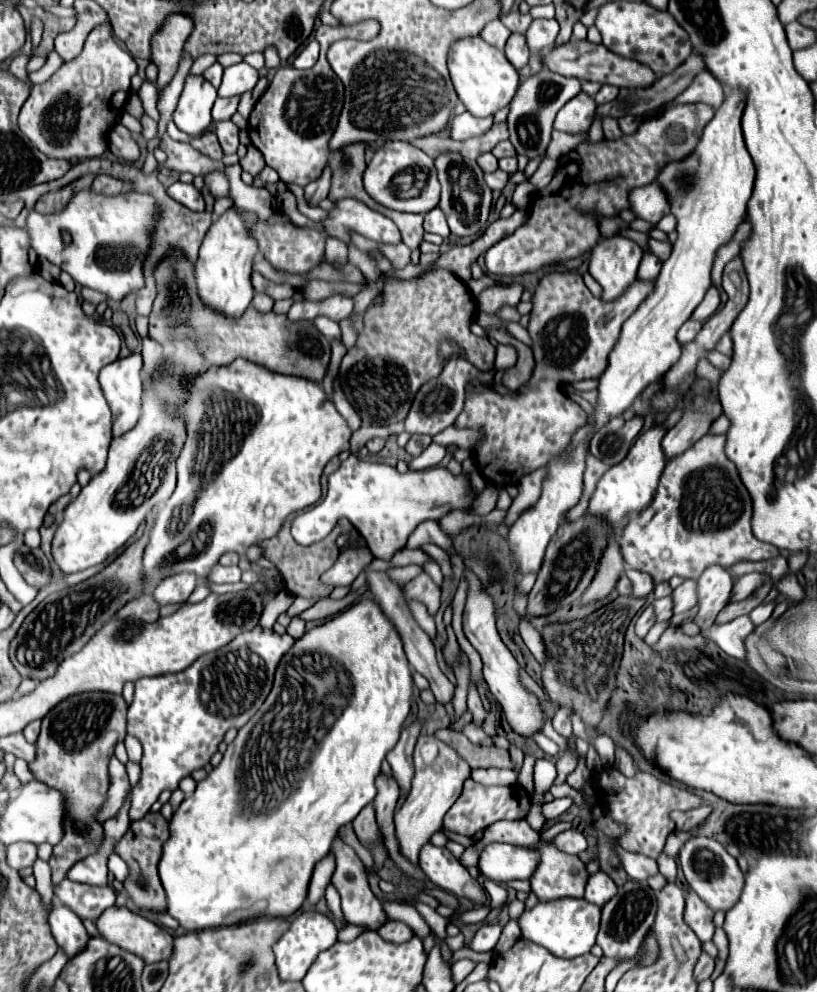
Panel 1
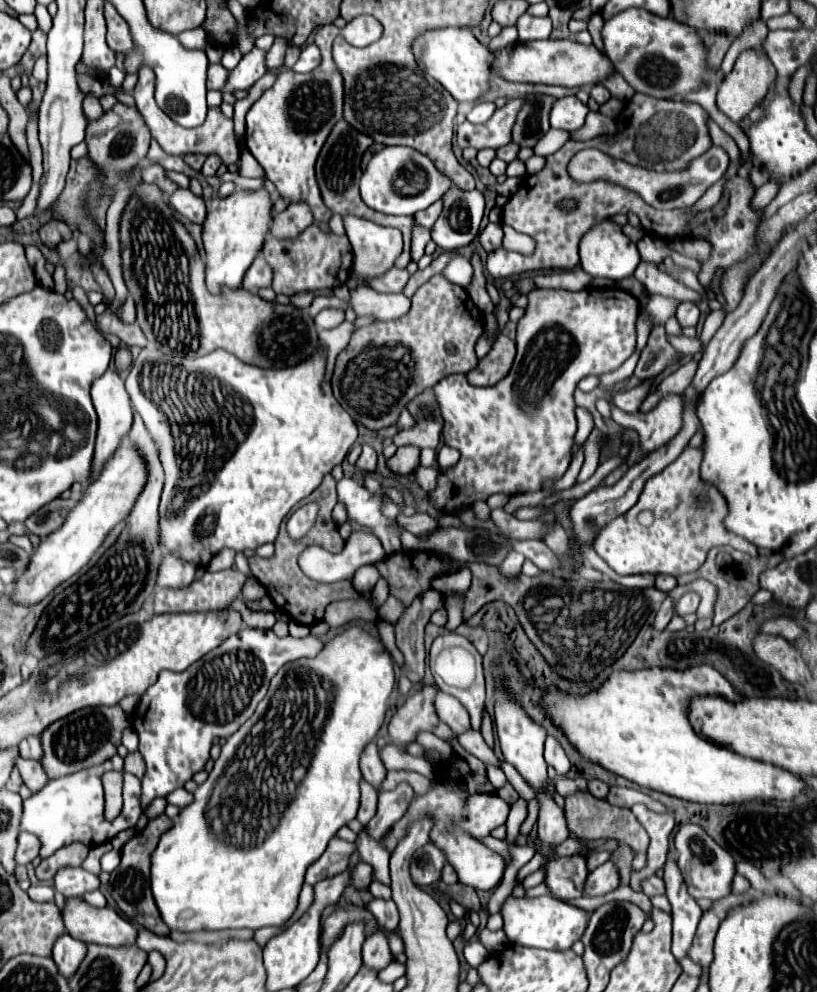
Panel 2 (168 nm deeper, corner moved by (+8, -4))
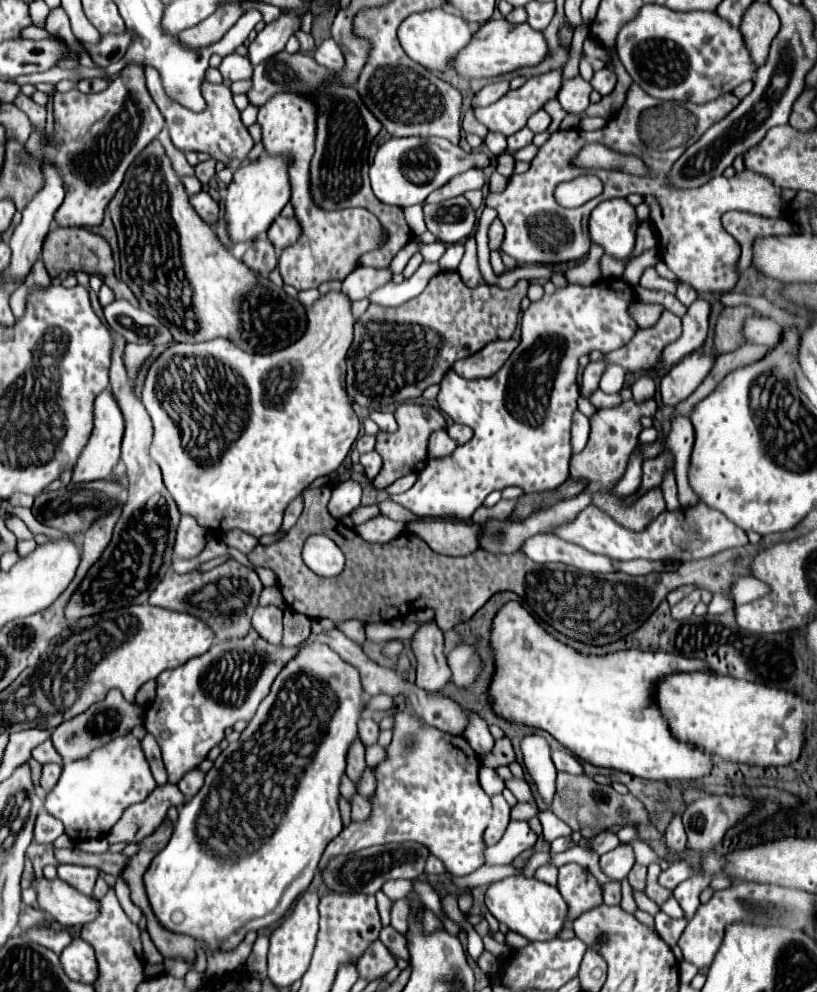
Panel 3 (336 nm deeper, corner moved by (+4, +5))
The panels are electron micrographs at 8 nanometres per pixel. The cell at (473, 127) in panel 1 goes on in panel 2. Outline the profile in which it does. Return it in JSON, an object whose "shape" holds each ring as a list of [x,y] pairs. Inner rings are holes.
{"shape":[[[480,102],[480,104],[476,104],[476,106],[466,114],[466,118],[468,118],[472,124],[482,124],[482,122],[486,122],[486,120],[494,114],[494,110],[496,110],[494,102]]]}

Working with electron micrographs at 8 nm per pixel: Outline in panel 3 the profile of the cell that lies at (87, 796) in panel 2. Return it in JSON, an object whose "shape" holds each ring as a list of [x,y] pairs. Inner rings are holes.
{"shape":[[[132,735],[118,737],[96,749],[90,757],[66,763],[52,791],[46,793],[44,809],[64,825],[64,833],[74,841],[102,839],[122,817],[124,809],[144,801],[156,789],[156,781],[140,749],[140,741]]]}

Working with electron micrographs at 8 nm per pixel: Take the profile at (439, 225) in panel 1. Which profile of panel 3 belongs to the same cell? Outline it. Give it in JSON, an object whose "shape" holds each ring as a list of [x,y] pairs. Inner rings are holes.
{"shape":[[[468,169],[466,173],[454,177],[452,181],[448,181],[448,185],[432,191],[432,195],[426,197],[426,203],[442,203],[450,197],[456,197],[456,195],[462,195],[464,191],[470,191],[470,189],[482,189],[486,183],[486,177],[484,177],[484,171],[482,169]]]}

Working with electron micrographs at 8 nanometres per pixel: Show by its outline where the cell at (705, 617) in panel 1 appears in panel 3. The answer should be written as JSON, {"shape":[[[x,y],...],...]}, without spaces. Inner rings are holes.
{"shape":[[[694,589],[690,595],[686,595],[678,605],[672,607],[672,617],[674,619],[686,619],[692,615],[694,607],[700,603],[700,589]]]}

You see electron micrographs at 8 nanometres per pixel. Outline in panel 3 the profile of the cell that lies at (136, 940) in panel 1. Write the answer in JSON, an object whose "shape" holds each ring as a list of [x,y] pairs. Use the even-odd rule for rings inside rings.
{"shape":[[[36,879],[38,907],[48,911],[60,925],[84,927],[100,915],[100,903],[94,897],[78,893],[62,879]]]}

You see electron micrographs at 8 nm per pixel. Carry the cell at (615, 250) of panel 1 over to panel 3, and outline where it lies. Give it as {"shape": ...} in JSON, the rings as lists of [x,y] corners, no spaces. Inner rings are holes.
{"shape":[[[608,199],[590,215],[590,241],[616,261],[628,261],[636,245],[638,219],[626,199]]]}

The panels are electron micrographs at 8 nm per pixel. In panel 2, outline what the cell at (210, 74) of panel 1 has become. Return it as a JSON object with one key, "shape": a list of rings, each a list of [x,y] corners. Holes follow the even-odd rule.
{"shape":[[[210,64],[208,66],[208,90],[224,90],[228,74],[230,72],[222,64]]]}

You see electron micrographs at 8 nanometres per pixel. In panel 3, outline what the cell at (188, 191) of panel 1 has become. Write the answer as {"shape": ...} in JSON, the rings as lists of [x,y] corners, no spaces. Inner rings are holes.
{"shape":[[[200,191],[196,195],[190,197],[190,205],[196,209],[196,213],[208,223],[208,225],[214,225],[216,217],[218,217],[218,203],[206,193],[206,191]]]}

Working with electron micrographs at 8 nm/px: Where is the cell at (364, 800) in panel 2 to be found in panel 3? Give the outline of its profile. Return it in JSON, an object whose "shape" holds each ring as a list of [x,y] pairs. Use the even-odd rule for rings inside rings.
{"shape":[[[356,739],[348,751],[348,767],[346,767],[346,775],[350,777],[350,781],[356,785],[362,779],[362,773],[366,769],[366,759],[364,759],[364,745],[360,743],[360,739]]]}

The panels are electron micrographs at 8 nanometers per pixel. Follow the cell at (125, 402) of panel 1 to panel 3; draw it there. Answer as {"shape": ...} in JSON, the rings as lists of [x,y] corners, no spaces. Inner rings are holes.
{"shape":[[[104,389],[104,391],[96,397],[96,403],[94,403],[94,431],[92,431],[92,435],[90,435],[88,445],[84,447],[84,453],[82,453],[80,459],[76,461],[72,481],[82,483],[82,481],[106,479],[106,477],[110,475],[112,467],[120,461],[122,435],[124,435],[124,417],[122,417],[122,411],[120,411],[116,399],[112,397],[110,389]]]}

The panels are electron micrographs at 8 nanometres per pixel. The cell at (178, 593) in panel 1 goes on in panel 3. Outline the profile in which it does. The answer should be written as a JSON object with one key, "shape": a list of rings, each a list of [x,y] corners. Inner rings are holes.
{"shape":[[[182,517],[180,525],[178,525],[178,535],[176,535],[176,543],[174,543],[174,553],[180,559],[192,559],[196,555],[200,555],[200,551],[204,549],[204,545],[212,539],[212,533],[204,531],[192,517]]]}

